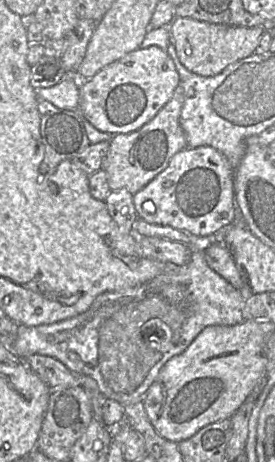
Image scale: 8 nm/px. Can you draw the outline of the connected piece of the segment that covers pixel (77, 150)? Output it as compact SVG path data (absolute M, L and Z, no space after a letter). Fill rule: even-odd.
M38 97L40 132L45 149L40 173L51 174L63 160L73 160L91 143L80 109L65 110Z

